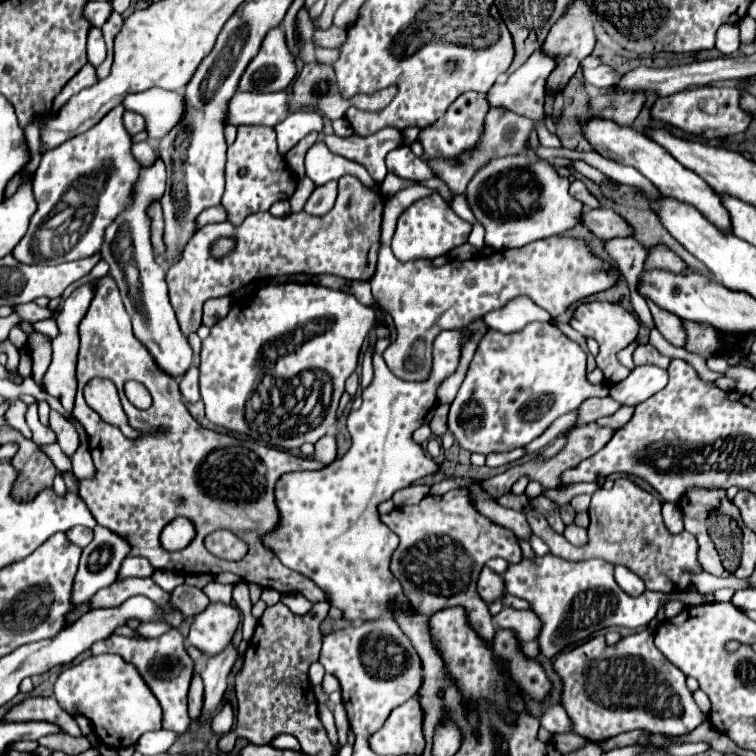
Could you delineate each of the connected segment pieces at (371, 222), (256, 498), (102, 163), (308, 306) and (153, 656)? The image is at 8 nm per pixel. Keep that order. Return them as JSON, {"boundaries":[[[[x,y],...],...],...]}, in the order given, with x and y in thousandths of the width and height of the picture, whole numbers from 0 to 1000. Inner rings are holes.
{"boundaries":[[[[455,233],[447,238],[447,243],[447,265],[429,286],[397,280],[362,288],[357,280],[339,280],[331,283],[317,299],[291,294],[265,302],[243,325],[238,344],[220,360],[225,402],[241,439],[249,444],[251,439],[262,437],[267,429],[267,402],[275,394],[304,392],[317,378],[331,378],[336,370],[354,365],[442,362],[455,370],[489,370],[497,360],[508,262],[503,254],[484,249],[471,233]],[[294,312],[312,315],[312,328],[296,341],[283,341],[278,328],[283,317]]],[[[148,365],[127,370],[124,378],[124,397],[106,426],[106,468],[101,487],[103,521],[95,548],[116,574],[116,590],[127,619],[122,635],[103,638],[103,653],[116,667],[127,690],[169,712],[175,720],[175,735],[196,738],[209,754],[280,762],[304,754],[325,770],[339,770],[347,778],[360,778],[373,786],[394,783],[410,796],[434,796],[434,786],[429,786],[410,765],[378,751],[347,717],[349,709],[370,693],[370,675],[365,672],[362,659],[365,635],[373,627],[392,622],[423,622],[429,614],[407,606],[392,606],[384,598],[317,579],[312,579],[310,593],[310,577],[267,566],[246,542],[235,505],[220,497],[201,479],[198,466],[175,442],[172,421]],[[127,497],[143,500],[153,508],[161,540],[175,566],[193,574],[201,569],[217,569],[206,571],[204,587],[180,587],[164,579],[159,566],[140,561],[114,534],[108,513]],[[164,503],[183,503],[198,516],[201,537],[196,542],[183,542],[169,532],[161,516]],[[233,683],[246,683],[257,690],[259,712],[241,730],[222,730],[212,720],[212,704]],[[288,698],[302,698],[328,717],[331,728],[320,741],[302,743],[272,728],[270,712]]],[[[159,138],[148,143],[148,148],[143,148],[124,169],[56,206],[56,214],[45,230],[45,259],[50,267],[50,280],[42,286],[34,312],[16,333],[21,344],[32,349],[82,349],[132,333],[132,323],[138,320],[138,304],[175,267],[175,249],[188,222],[185,214],[175,206],[175,180],[164,169],[161,153],[164,140]]],[[[389,373],[354,376],[354,378],[339,381],[331,392],[310,399],[310,405],[304,407],[302,418],[296,423],[288,423],[278,434],[278,444],[267,451],[265,466],[265,521],[267,521],[267,529],[272,534],[272,553],[280,561],[302,566],[307,571],[339,577],[339,571],[333,571],[328,558],[325,558],[323,542],[325,542],[328,524],[333,524],[333,519],[341,513],[349,489],[354,489],[365,500],[384,503],[386,497],[394,497],[399,489],[423,487],[429,492],[434,492],[434,497],[437,497],[437,503],[442,508],[439,534],[434,540],[426,561],[421,566],[413,566],[413,571],[405,571],[402,577],[378,579],[378,582],[362,582],[362,587],[370,587],[370,593],[378,593],[378,595],[397,593],[405,585],[418,587],[444,561],[444,542],[447,542],[450,524],[455,519],[455,505],[471,489],[476,460],[479,460],[479,455],[481,455],[481,450],[484,450],[484,444],[487,444],[492,431],[495,431],[492,407],[479,405],[468,392],[463,392],[458,386],[447,386],[447,384],[437,384],[437,381],[426,381],[426,378],[415,378],[415,376],[405,376],[402,378],[402,376],[389,376]]],[[[222,833],[209,844],[169,844],[146,841],[122,854],[122,865],[159,865],[164,876],[172,876],[185,889],[188,899],[196,905],[201,918],[214,934],[214,963],[233,971],[243,971],[251,962],[249,947],[249,910],[257,894],[257,873],[243,857],[243,841],[235,833]]]]}

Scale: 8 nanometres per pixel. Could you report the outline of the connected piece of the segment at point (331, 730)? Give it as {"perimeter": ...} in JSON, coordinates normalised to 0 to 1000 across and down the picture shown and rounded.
{"perimeter":[[[423,931],[421,944],[423,944],[423,952],[426,952],[429,963],[434,966],[434,976],[437,976],[437,979],[439,979],[439,984],[444,987],[444,984],[447,984],[447,974],[444,974],[444,960],[442,960],[442,947],[439,947],[439,939],[437,939],[434,934]]]}

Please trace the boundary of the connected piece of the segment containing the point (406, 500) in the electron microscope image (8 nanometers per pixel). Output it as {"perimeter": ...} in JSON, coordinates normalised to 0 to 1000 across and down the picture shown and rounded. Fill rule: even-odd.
{"perimeter":[[[545,640],[545,643],[534,646],[534,648],[526,648],[526,651],[519,656],[519,661],[521,661],[524,669],[553,667],[561,656],[566,656],[566,648],[569,648],[569,646],[561,643],[561,640]]]}

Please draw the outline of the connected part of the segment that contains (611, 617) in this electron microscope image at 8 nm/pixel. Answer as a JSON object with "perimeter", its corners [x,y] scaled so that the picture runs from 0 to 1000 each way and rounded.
{"perimeter":[[[722,733],[717,737],[708,737],[704,741],[693,738],[688,741],[688,746],[675,746],[672,757],[667,757],[667,780],[677,788],[693,791],[701,799],[701,807],[714,817],[714,839],[709,844],[714,865],[722,870],[733,870],[738,862],[743,862],[746,857],[765,852],[770,847],[775,847],[778,841],[783,841],[786,836],[804,831],[804,828],[828,828],[828,831],[847,831],[847,828],[857,828],[857,823],[868,815],[873,799],[878,794],[902,794],[907,802],[926,802],[934,799],[934,794],[929,791],[926,783],[921,786],[910,786],[910,783],[892,783],[892,786],[878,786],[878,783],[860,783],[854,780],[847,788],[831,788],[812,767],[810,759],[810,746],[799,743],[799,741],[778,741],[778,743],[754,743],[743,741],[731,733]]]}

